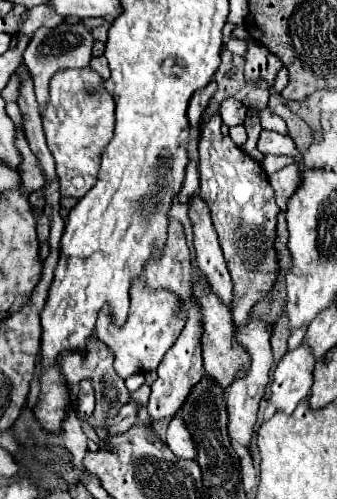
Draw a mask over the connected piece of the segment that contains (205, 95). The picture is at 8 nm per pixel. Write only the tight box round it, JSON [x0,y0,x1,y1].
[189,82,217,128]

